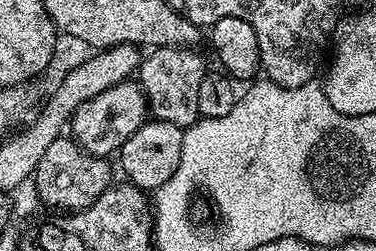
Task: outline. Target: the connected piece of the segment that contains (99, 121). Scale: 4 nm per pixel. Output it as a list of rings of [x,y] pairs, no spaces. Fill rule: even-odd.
[[[129,80],[114,84],[114,88],[106,88],[106,92],[98,92],[98,96],[79,106],[70,123],[70,134],[86,152],[108,158],[115,155],[120,146],[126,144],[134,132],[138,132],[138,128],[142,128],[149,114],[148,97],[144,95],[144,89],[139,81]]]

